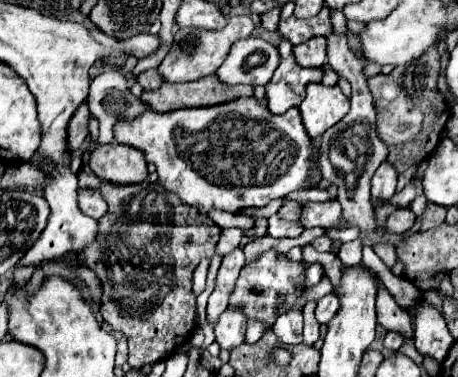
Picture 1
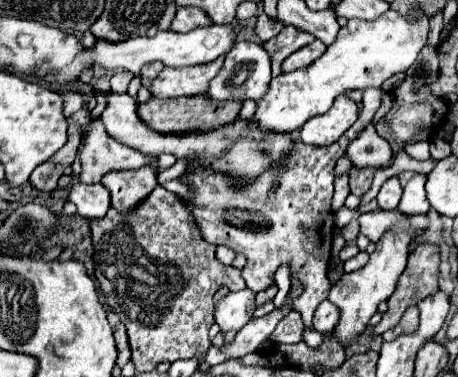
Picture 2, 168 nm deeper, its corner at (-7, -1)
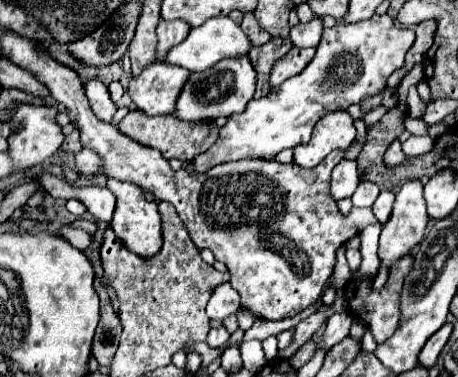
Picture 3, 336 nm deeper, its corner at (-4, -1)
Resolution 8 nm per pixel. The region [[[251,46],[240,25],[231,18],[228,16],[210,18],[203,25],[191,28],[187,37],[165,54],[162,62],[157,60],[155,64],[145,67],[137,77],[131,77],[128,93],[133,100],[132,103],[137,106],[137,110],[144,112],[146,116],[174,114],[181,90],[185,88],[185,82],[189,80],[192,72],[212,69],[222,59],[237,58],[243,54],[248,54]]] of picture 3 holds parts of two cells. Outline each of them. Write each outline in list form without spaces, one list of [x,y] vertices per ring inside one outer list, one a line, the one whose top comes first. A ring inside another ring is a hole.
[[[218,16],[210,18],[203,25],[199,25],[199,27],[191,28],[187,37],[181,43],[174,45],[165,54],[163,61],[189,69],[190,72],[202,72],[206,69],[212,69],[222,59],[237,58],[238,56],[243,56],[243,54],[248,54],[251,46],[247,35],[242,31],[239,24],[235,23],[228,16]]]
[[[157,60],[137,77],[131,77],[128,93],[137,110],[146,116],[174,114],[181,90],[190,75],[189,69]]]

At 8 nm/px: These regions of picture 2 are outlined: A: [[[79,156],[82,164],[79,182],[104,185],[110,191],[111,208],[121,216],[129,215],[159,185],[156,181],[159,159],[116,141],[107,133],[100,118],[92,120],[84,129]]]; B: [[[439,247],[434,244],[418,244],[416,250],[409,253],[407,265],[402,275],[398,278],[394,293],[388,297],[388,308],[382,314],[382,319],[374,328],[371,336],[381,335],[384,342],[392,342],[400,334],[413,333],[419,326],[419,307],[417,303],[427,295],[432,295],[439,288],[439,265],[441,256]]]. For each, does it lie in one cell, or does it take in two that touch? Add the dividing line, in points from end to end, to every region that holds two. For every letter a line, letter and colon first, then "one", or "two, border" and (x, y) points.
A: two, border (156, 171), (145, 164), (138, 169), (130, 171), (110, 171), (100, 180), (101, 182)
B: two, border (416, 305), (411, 304), (402, 313), (395, 325), (392, 328), (388, 328), (381, 335)

